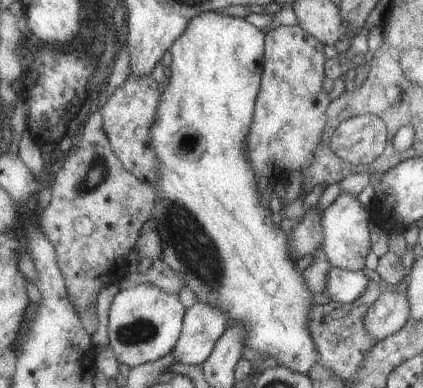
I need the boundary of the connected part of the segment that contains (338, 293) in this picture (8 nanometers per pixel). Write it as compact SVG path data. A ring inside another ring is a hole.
M330 267L326 274L326 284L323 294L331 302L354 302L368 286L369 279L362 270L350 271Z

